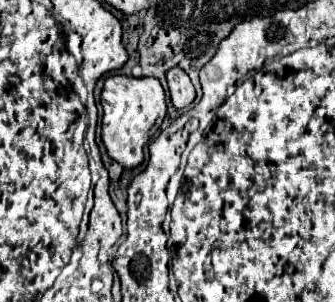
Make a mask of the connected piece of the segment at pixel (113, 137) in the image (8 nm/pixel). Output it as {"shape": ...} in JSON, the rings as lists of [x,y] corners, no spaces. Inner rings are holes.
{"shape":[[[108,76],[100,94],[102,104],[102,142],[112,160],[124,168],[134,168],[144,160],[144,146],[160,128],[166,116],[166,96],[158,78]]]}

